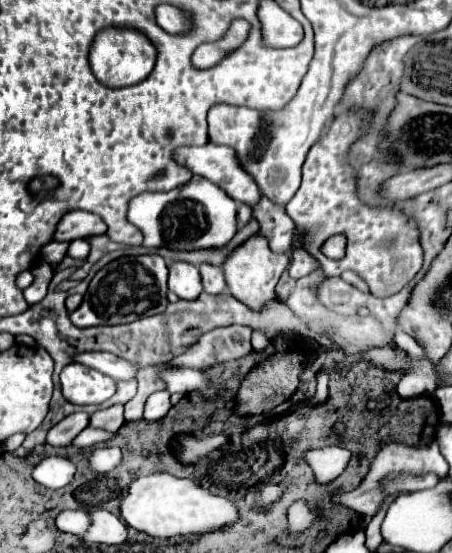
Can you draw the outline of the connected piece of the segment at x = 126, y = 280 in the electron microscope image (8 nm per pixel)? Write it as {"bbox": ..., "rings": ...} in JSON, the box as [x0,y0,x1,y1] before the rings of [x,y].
{"bbox":[70,253,168,327],"rings":[[[152,253],[152,255],[130,255],[114,259],[94,275],[82,305],[70,315],[70,319],[76,327],[120,325],[138,319],[142,315],[140,303],[144,303],[146,299],[152,299],[152,315],[162,313],[168,305],[166,279],[168,269],[166,261],[160,255]]]}

